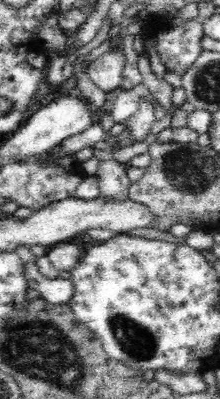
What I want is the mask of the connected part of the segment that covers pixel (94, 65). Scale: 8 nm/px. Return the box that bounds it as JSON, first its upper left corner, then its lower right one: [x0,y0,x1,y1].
[87,47,126,93]

